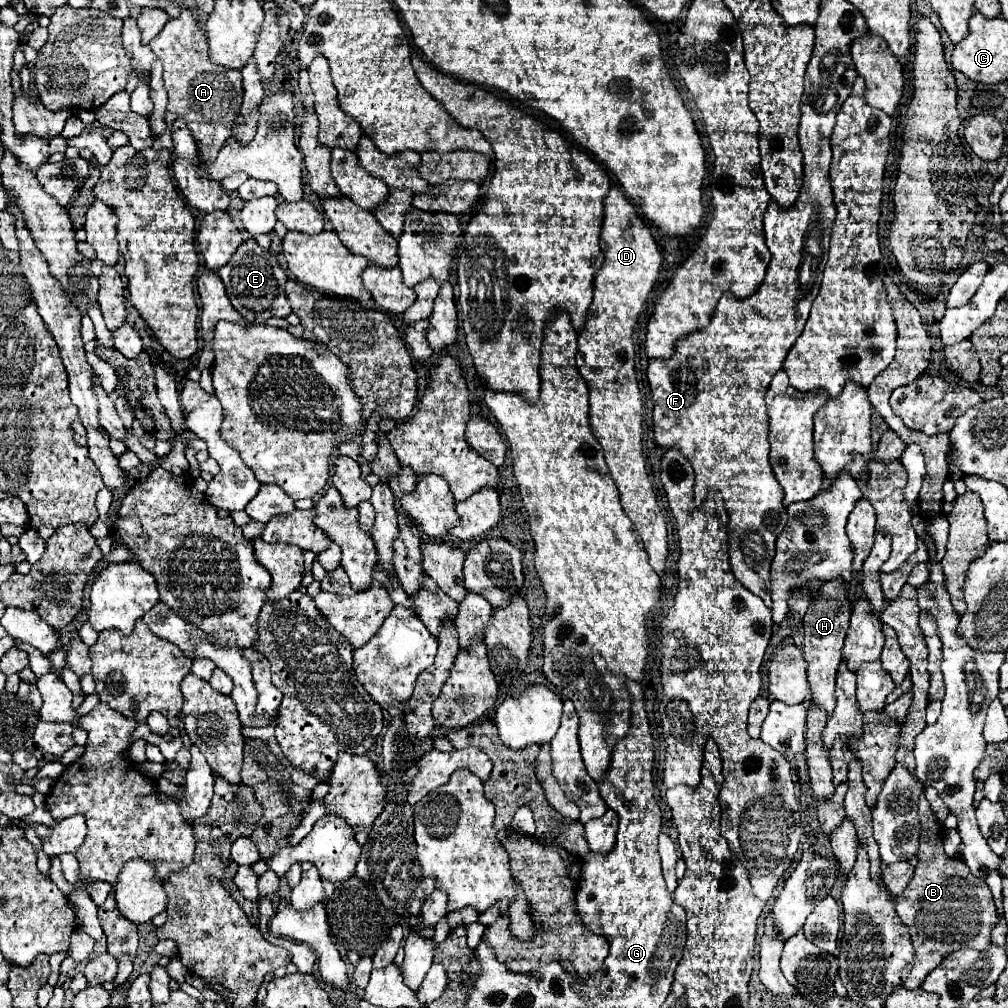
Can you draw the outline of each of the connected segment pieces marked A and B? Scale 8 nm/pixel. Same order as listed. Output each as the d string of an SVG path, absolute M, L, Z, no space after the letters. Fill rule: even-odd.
M184 11L180 19L168 21L150 43L150 49L164 65L164 87L168 91L166 113L180 117L188 125L198 147L198 157L202 161L214 161L232 133L232 123L240 115L244 93L240 71L210 61L206 33L190 11Z
M920 795L920 823L920 865L916 865L916 873L908 883L904 895L900 895L900 899L894 899L896 913L904 921L904 925L908 925L912 945L916 949L914 967L904 981L904 987L910 989L920 987L920 979L924 979L928 971L938 967L942 959L946 959L960 945L968 945L974 949L990 947L990 933L998 923L998 913L988 885L982 879L976 879L966 865L948 865L952 859L944 853L942 847L944 829L930 811L924 795Z

